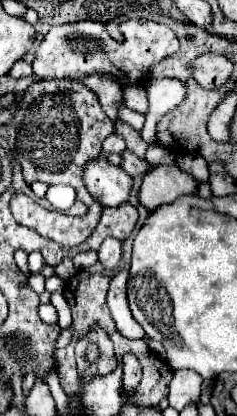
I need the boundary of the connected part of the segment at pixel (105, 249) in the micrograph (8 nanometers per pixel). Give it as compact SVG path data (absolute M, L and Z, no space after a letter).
M105 238L105 242L99 248L99 262L105 266L105 270L115 270L121 260L121 242L117 238Z

